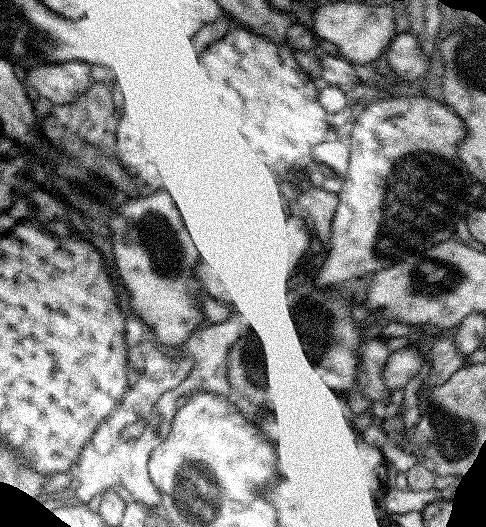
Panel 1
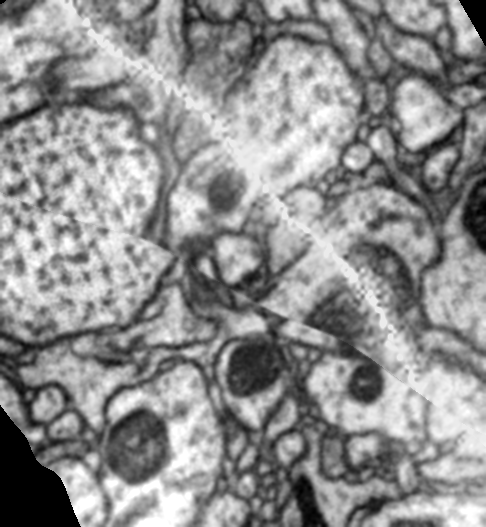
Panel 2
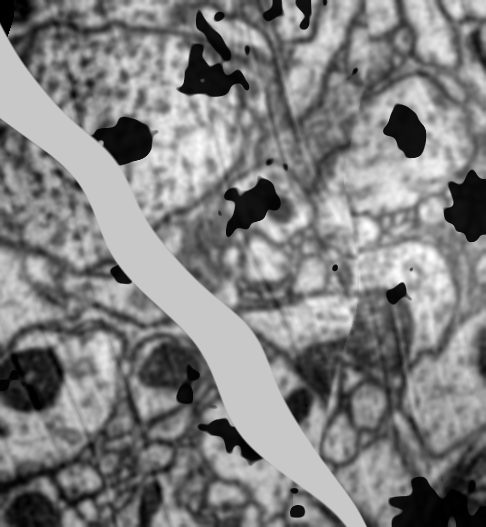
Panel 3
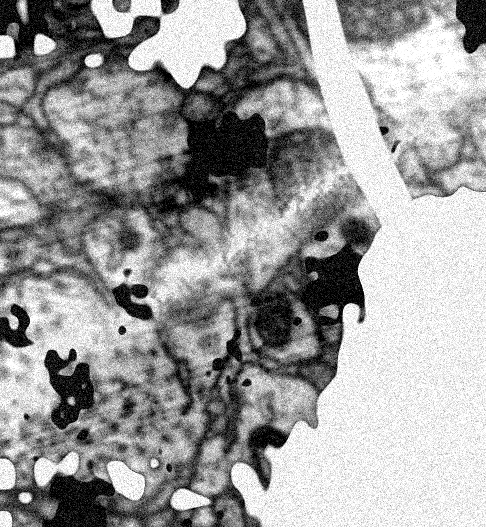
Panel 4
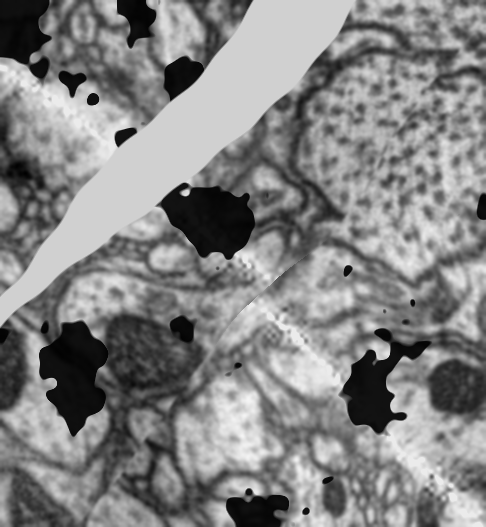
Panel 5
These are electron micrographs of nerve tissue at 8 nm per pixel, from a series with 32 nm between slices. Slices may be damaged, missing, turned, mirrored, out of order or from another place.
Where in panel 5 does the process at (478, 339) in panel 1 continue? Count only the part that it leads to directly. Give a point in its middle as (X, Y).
(234, 486)

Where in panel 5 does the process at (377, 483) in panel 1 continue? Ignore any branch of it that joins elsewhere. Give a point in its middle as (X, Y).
(382, 478)

